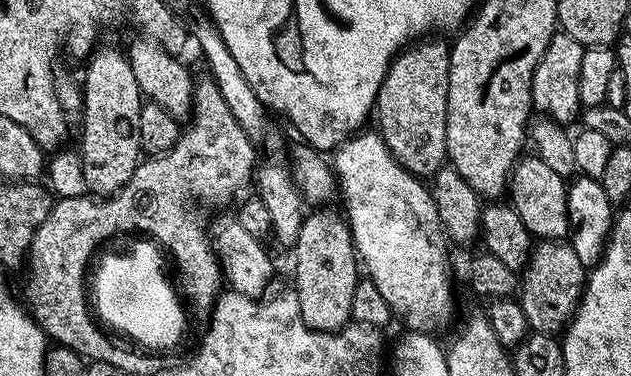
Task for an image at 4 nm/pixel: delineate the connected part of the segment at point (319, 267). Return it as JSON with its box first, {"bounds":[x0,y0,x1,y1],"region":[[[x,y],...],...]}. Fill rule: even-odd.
{"bounds":[293,205,361,331],"region":[[[319,205],[308,210],[303,216],[301,233],[297,233],[297,241],[293,244],[293,290],[299,298],[303,320],[314,331],[339,331],[352,322],[353,293],[361,280],[361,264],[355,254],[350,222],[333,208],[331,205]]]}

